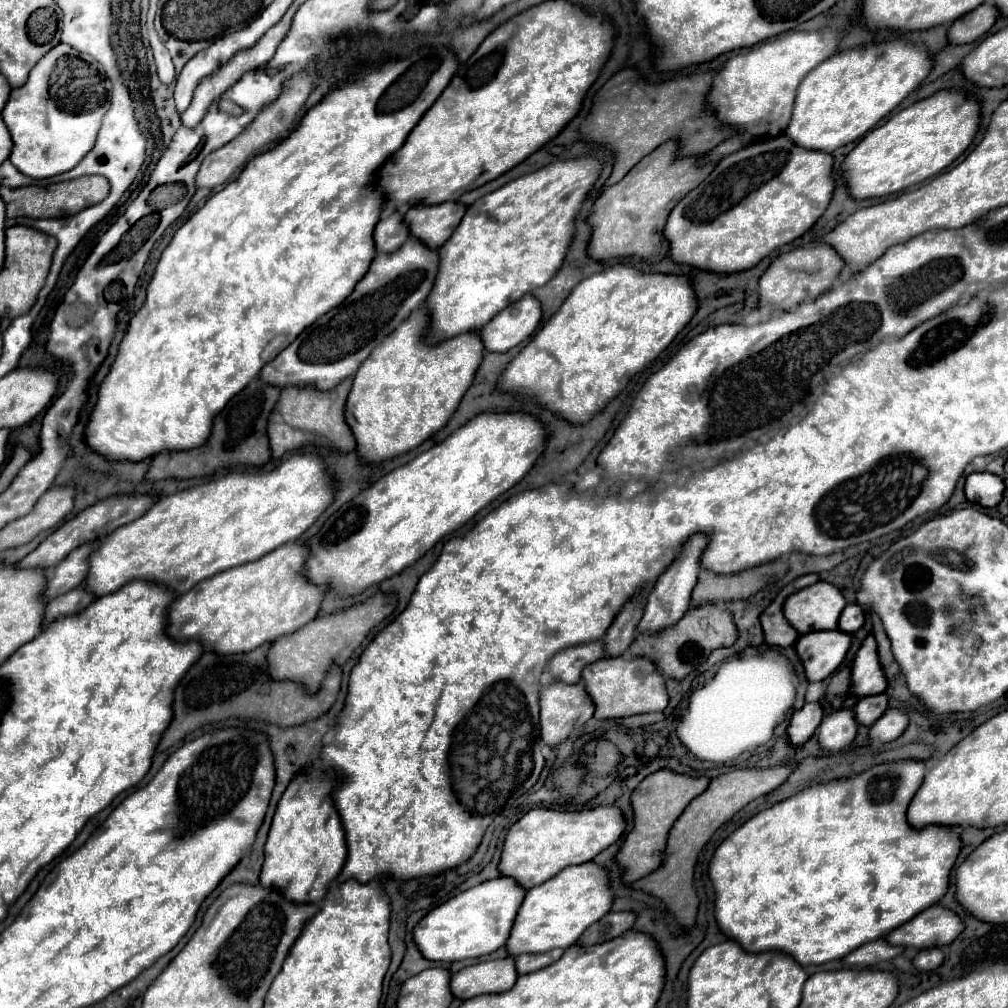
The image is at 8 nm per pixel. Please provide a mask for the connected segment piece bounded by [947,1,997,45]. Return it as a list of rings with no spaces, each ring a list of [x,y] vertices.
[[[987,1],[977,9],[969,11],[967,15],[959,17],[957,21],[953,21],[947,31],[947,39],[951,45],[973,43],[975,39],[985,35],[995,21],[997,21],[997,9]]]

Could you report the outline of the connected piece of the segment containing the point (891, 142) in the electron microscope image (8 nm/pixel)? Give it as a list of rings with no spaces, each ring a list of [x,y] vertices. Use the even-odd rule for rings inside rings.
[[[939,91],[895,113],[883,125],[871,129],[841,163],[849,197],[871,199],[899,193],[941,173],[971,145],[977,125],[979,103],[967,99],[963,91]]]

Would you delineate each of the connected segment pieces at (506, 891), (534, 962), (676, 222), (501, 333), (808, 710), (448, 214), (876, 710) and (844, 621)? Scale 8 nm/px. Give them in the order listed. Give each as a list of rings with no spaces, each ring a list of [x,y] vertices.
[[[497,877],[475,885],[431,909],[415,925],[413,941],[419,953],[429,961],[463,961],[489,955],[505,945],[521,897],[525,897],[525,889],[521,889],[511,877]]]
[[[555,949],[555,951],[549,951],[549,953],[537,953],[537,955],[521,955],[515,959],[515,967],[517,967],[517,973],[519,975],[525,975],[525,973],[531,973],[531,971],[539,971],[541,967],[547,967],[551,963],[555,963],[559,957],[563,955],[561,949]]]
[[[779,135],[775,139],[765,139],[765,141],[759,141],[759,143],[753,143],[751,147],[745,147],[729,157],[725,157],[723,161],[717,163],[717,167],[711,171],[711,175],[701,183],[697,185],[697,189],[689,191],[675,207],[673,211],[669,213],[669,221],[665,223],[665,237],[669,241],[669,257],[671,261],[679,263],[679,265],[689,265],[689,267],[695,267],[695,269],[701,269],[701,271],[711,271],[711,273],[737,273],[737,271],[745,271],[753,265],[757,265],[761,259],[769,257],[773,251],[777,251],[779,247],[795,241],[797,237],[801,237],[821,215],[823,211],[827,209],[829,201],[831,201],[831,193],[835,189],[835,183],[831,179],[831,167],[833,167],[833,157],[829,153],[821,153],[821,151],[811,151],[811,149],[803,149],[795,143],[791,143],[785,135]]]
[[[531,295],[505,307],[485,329],[479,331],[483,347],[487,351],[509,351],[527,339],[539,325],[541,305]]]
[[[805,703],[801,711],[795,711],[791,715],[789,727],[787,727],[787,741],[791,747],[803,745],[819,727],[823,719],[823,709],[819,703]]]
[[[451,201],[441,205],[415,205],[405,213],[405,221],[409,221],[409,233],[415,239],[421,239],[429,249],[439,249],[453,233],[461,217],[465,215],[465,205]]]
[[[885,693],[863,697],[853,707],[853,713],[855,713],[859,725],[865,725],[865,727],[873,725],[885,711],[887,711],[887,695]]]
[[[847,605],[847,607],[841,611],[837,629],[843,631],[843,633],[853,635],[855,631],[859,631],[859,627],[863,625],[863,621],[865,621],[865,617],[863,617],[863,609],[861,609],[859,605]]]

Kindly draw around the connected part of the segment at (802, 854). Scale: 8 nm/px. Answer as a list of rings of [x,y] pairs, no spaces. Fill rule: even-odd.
[[[921,761],[883,763],[861,775],[805,789],[737,827],[709,861],[709,879],[717,893],[715,919],[721,933],[749,953],[783,951],[803,967],[821,965],[843,959],[863,943],[885,937],[937,903],[947,891],[947,877],[961,841],[951,837],[947,827],[915,831],[907,823],[907,805],[923,777],[925,765]]]

